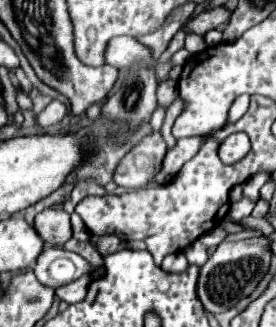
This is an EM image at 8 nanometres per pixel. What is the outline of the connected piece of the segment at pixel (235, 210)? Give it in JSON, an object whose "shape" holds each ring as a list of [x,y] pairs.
{"shape":[[[242,198],[240,202],[236,202],[236,204],[232,204],[232,206],[230,206],[230,212],[228,212],[228,216],[230,216],[232,220],[242,220],[242,218],[250,216],[252,208],[254,208],[254,202],[250,202],[250,200]]]}

